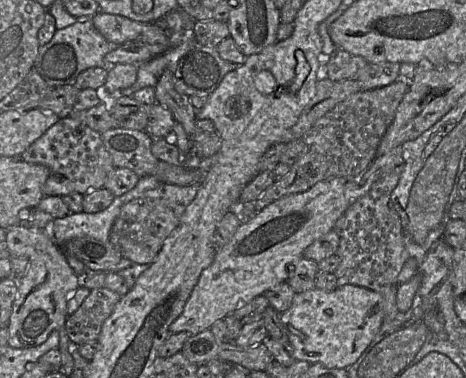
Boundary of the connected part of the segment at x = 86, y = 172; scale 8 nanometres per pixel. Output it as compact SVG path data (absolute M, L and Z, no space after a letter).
M65 117L59 119L21 154L20 157L25 162L43 165L49 169L49 177L42 186L44 196L62 197L72 192L84 195L92 189L104 187L115 167L101 134L72 117Z

